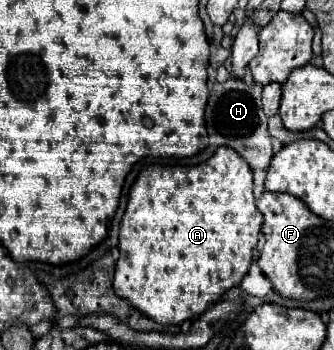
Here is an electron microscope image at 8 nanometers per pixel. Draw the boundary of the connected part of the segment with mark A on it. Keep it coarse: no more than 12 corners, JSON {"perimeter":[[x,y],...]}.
{"perimeter":[[250,165],[146,166],[114,289],[162,325],[248,273]]}

